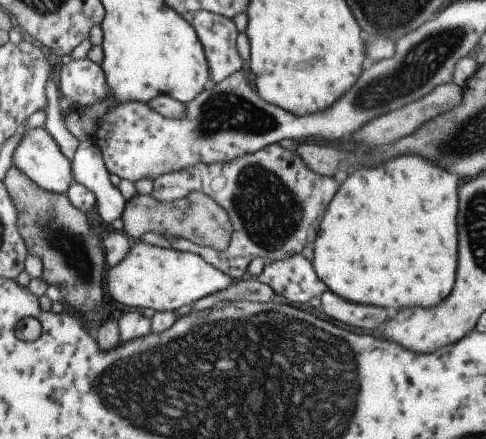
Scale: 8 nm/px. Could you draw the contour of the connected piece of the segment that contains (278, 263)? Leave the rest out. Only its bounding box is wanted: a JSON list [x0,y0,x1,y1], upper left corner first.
[255,254,326,305]

